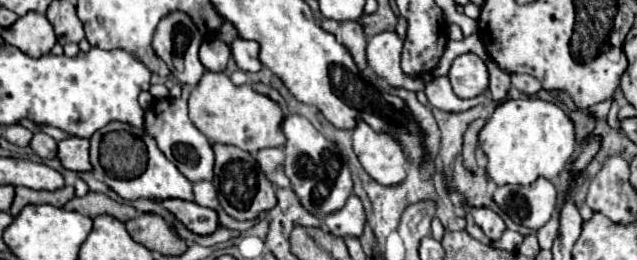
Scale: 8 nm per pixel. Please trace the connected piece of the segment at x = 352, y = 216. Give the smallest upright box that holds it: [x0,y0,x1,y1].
[324,195,366,237]

